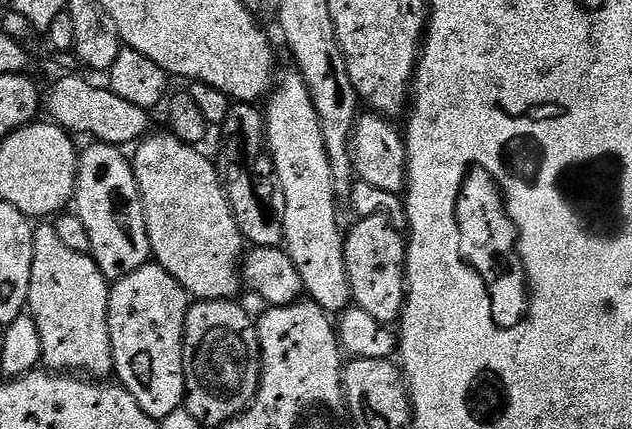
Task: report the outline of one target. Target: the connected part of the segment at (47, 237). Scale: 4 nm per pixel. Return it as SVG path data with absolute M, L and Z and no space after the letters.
M39 223L34 230L33 271L27 304L30 316L37 323L37 331L41 331L42 364L48 370L62 371L67 375L110 378L115 360L111 354L107 322L111 298L107 278L97 267L94 257L72 251L61 243L54 224Z

